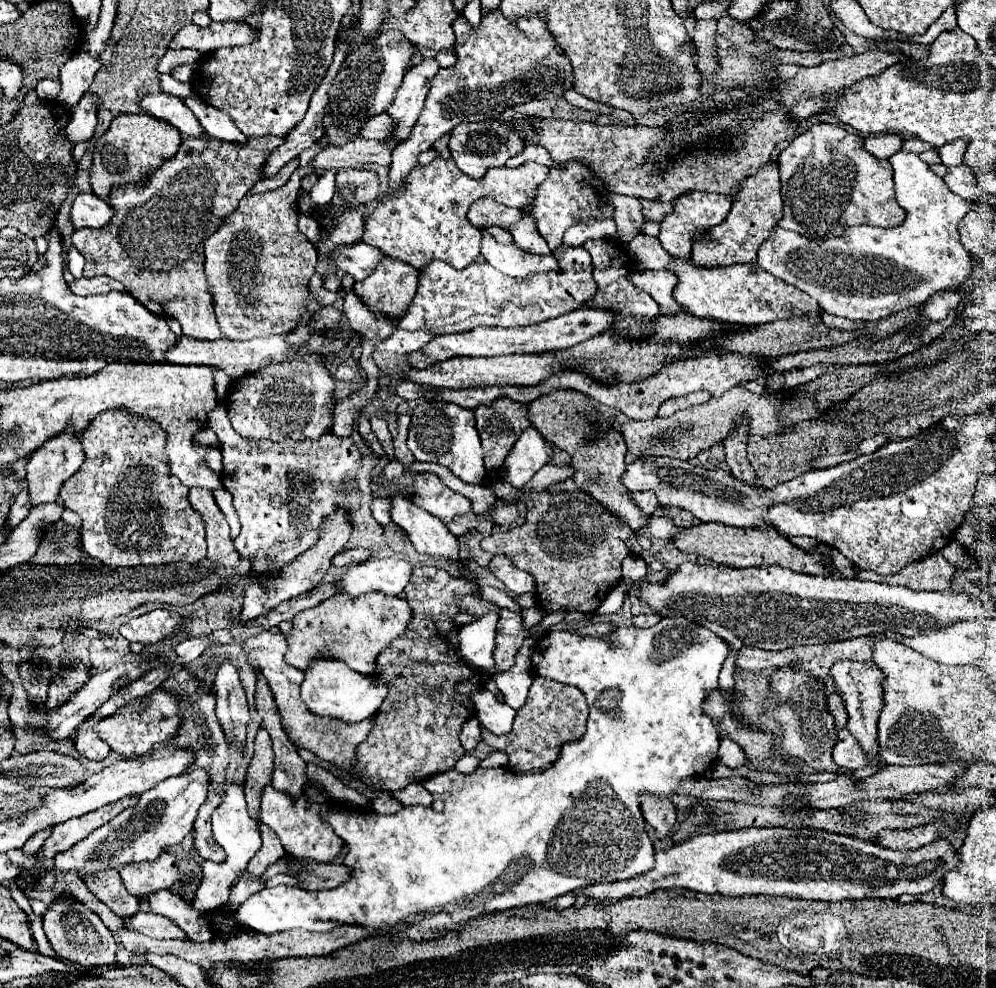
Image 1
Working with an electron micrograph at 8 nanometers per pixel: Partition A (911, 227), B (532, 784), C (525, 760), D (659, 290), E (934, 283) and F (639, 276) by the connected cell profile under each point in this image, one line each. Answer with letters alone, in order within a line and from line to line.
A E
B
C
D F

